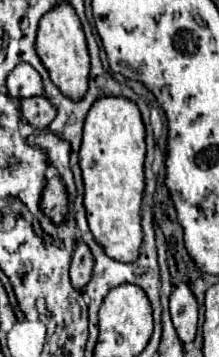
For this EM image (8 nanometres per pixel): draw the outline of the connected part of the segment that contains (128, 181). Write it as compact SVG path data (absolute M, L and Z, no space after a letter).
M98 98L84 122L78 164L84 180L84 208L90 232L118 262L134 262L142 246L140 204L144 194L144 124L140 110L126 98Z

